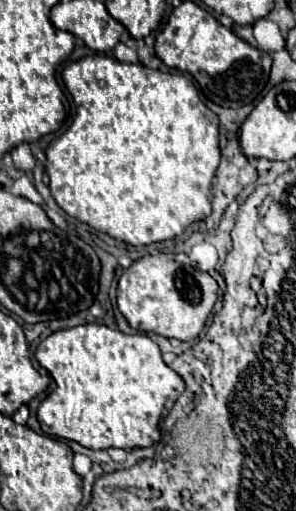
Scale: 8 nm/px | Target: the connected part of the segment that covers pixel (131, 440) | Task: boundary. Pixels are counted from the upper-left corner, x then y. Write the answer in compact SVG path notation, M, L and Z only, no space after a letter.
M81 324L47 336L35 352L37 362L53 376L57 388L39 404L37 420L45 434L75 440L91 450L145 448L159 442L159 422L185 390L183 378L161 358L159 346L145 334L123 334L105 324Z

